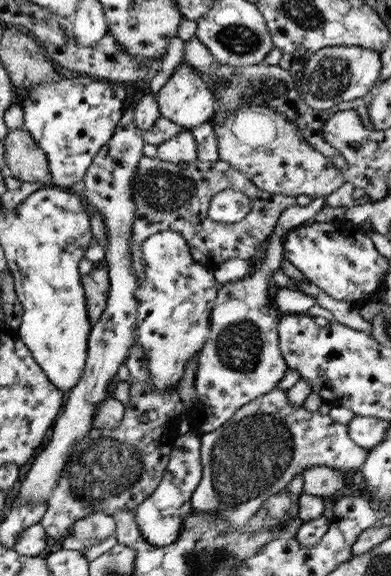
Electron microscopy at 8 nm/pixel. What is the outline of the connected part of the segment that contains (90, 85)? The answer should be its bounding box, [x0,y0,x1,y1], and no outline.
[18,72,124,188]

